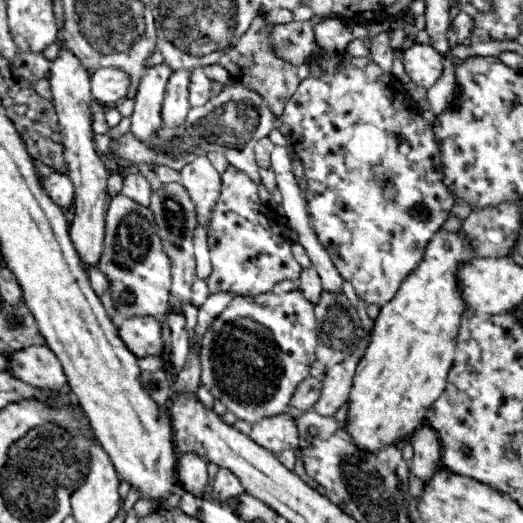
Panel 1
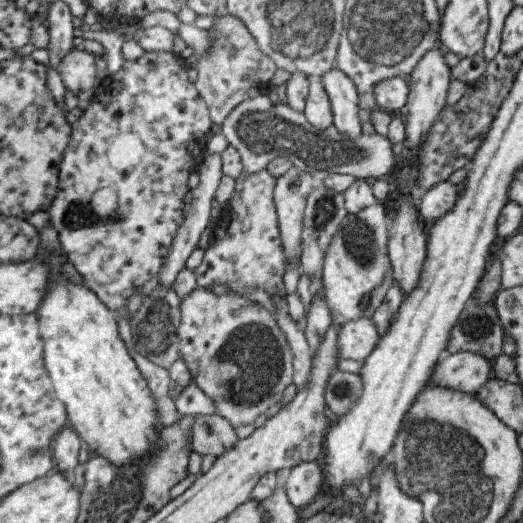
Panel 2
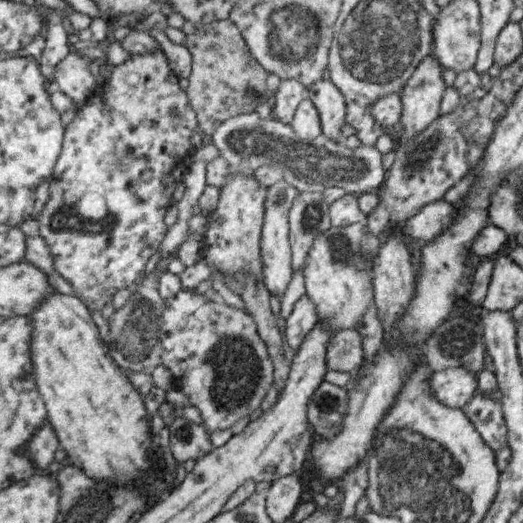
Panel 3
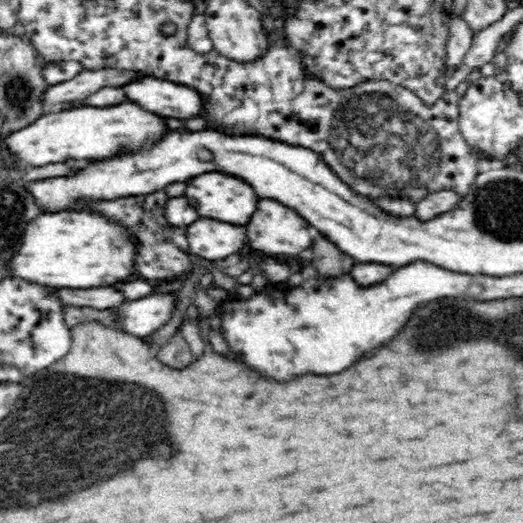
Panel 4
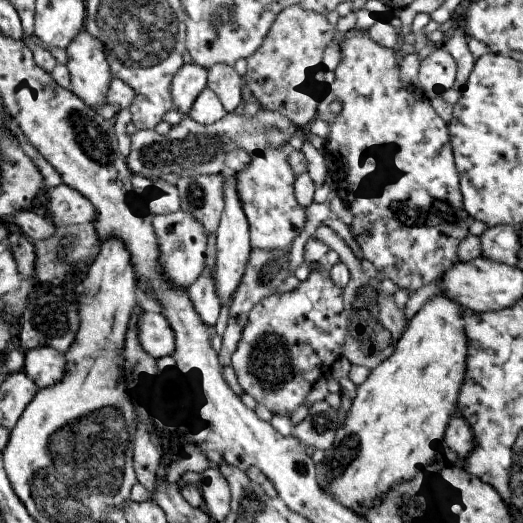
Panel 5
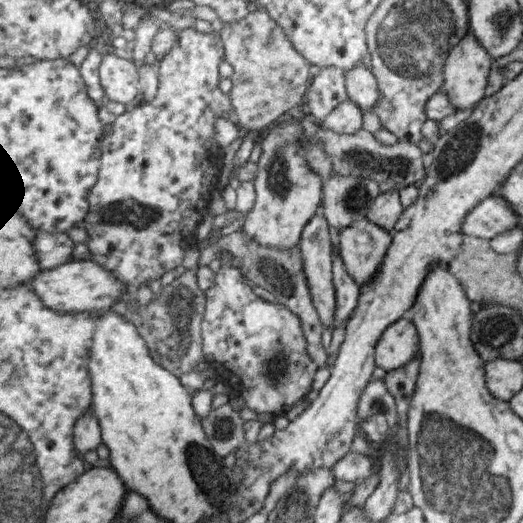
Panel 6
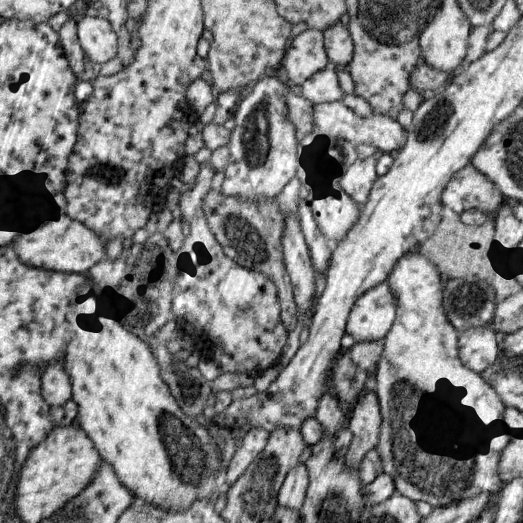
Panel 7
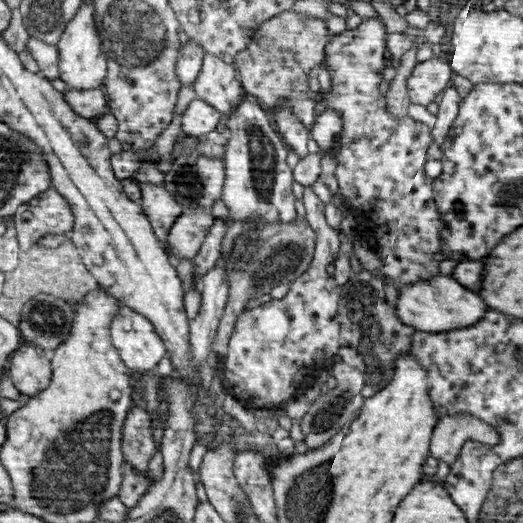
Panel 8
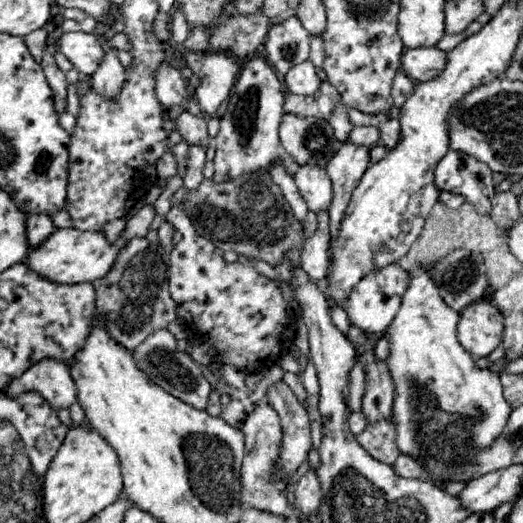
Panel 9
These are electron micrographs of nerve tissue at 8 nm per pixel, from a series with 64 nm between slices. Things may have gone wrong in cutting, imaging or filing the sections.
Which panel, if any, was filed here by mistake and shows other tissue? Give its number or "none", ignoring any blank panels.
4

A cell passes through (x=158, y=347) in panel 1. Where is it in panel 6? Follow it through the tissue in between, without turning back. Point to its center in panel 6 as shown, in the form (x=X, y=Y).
(x=399, y=344)

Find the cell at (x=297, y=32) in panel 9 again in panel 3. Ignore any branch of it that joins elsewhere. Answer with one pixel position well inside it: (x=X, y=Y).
(x=287, y=97)

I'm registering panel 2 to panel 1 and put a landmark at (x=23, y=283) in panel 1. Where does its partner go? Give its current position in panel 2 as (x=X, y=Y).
(x=471, y=291)

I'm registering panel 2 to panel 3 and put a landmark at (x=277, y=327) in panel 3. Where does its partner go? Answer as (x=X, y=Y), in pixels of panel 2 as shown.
(x=294, y=315)

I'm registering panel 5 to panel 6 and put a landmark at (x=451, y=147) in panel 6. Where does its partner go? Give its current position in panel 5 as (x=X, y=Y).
(x=101, y=135)

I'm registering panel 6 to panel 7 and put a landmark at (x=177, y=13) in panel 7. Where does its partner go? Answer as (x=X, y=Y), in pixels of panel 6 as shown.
(x=197, y=49)

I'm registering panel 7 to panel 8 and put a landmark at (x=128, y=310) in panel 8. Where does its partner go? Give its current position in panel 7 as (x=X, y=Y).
(x=385, y=283)

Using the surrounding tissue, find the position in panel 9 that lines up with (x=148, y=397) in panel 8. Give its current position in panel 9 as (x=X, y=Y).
(x=362, y=359)

